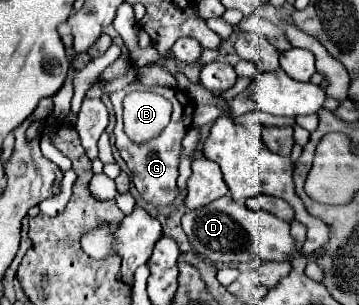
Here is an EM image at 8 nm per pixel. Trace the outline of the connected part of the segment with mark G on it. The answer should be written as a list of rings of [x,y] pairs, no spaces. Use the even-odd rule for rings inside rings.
[[[135,82],[133,86],[127,86],[125,90],[119,90],[119,92],[113,92],[111,94],[111,102],[113,102],[113,108],[115,108],[115,114],[117,114],[117,126],[115,126],[115,146],[121,154],[121,158],[127,162],[129,170],[131,170],[131,176],[133,176],[133,184],[135,188],[141,192],[141,196],[147,200],[147,202],[153,202],[157,206],[165,206],[165,204],[171,204],[173,198],[179,194],[177,190],[177,168],[179,168],[179,154],[181,154],[181,140],[183,136],[187,134],[187,130],[191,128],[191,114],[193,114],[193,102],[191,98],[179,90],[179,88],[161,88],[161,86],[155,86],[151,88],[155,94],[161,94],[165,96],[171,104],[173,104],[173,116],[171,116],[171,122],[169,126],[151,142],[145,142],[145,144],[133,144],[125,132],[123,132],[123,116],[121,116],[121,102],[123,102],[123,96],[127,96],[129,92],[133,90],[141,90],[143,86],[139,82]]]

